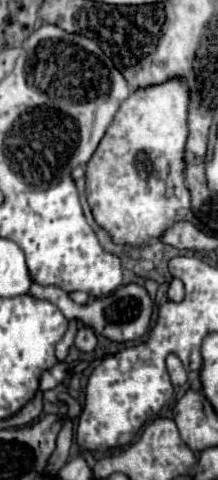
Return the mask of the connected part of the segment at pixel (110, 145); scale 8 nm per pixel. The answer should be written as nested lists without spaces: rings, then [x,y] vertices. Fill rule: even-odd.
[[[169,78],[159,86],[135,90],[119,108],[115,120],[99,142],[95,154],[85,166],[87,202],[99,226],[103,226],[117,244],[141,246],[149,238],[159,238],[169,226],[179,220],[193,220],[191,196],[185,186],[183,150],[187,142],[187,110],[189,88],[181,78]]]

